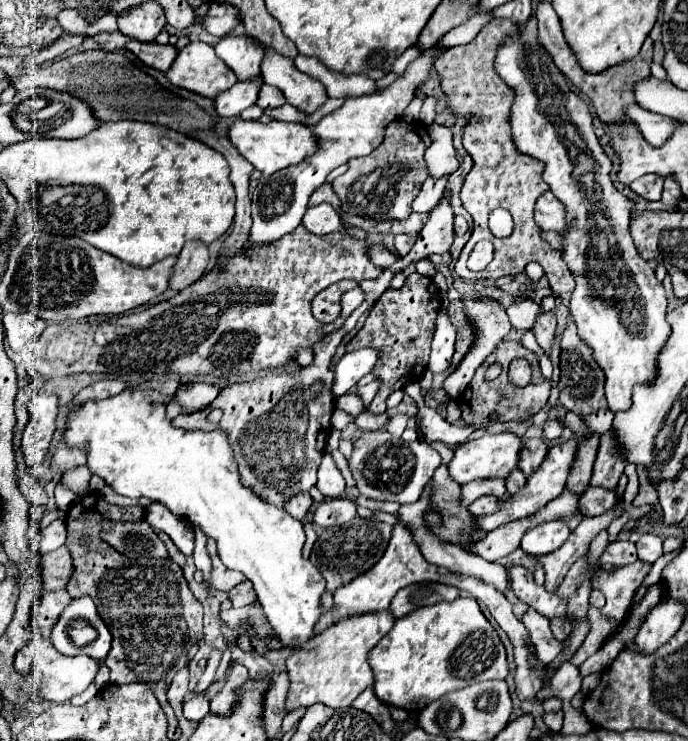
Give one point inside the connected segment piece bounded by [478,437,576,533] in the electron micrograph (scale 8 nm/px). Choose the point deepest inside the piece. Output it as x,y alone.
549,480

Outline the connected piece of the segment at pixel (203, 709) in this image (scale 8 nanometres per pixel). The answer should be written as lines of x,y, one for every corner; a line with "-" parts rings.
202,693
184,703
184,715
192,721
200,721
208,711
210,711
210,703
206,697
202,697

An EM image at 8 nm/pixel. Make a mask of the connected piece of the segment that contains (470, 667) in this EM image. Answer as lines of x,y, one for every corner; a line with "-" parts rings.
474,597
420,607
408,617
396,619
368,661
374,671
376,697
408,713
420,713
428,703
472,683
506,679
508,675
506,649

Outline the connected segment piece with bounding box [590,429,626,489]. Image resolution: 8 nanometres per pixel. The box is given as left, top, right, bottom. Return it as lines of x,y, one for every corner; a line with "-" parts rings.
608,429
602,437
600,437
600,449
598,449
598,457
594,463
594,473
590,479
590,485
596,487
604,487
604,489
614,489
618,485
618,479
624,471
624,459
620,459
620,455
616,457
616,433
612,429

